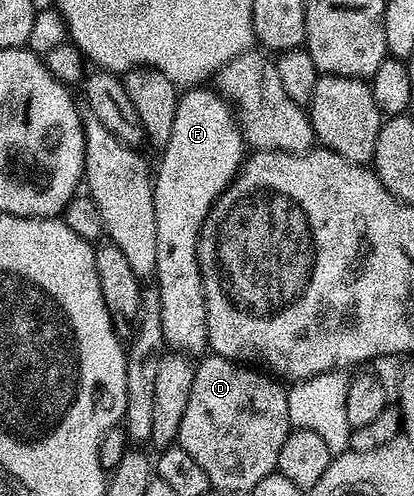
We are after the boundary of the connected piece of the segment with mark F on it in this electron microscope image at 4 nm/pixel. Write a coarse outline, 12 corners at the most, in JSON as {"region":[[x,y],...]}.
{"region":[[185,90],[155,168],[154,286],[173,352],[209,350],[196,246],[246,158],[233,108]]}

